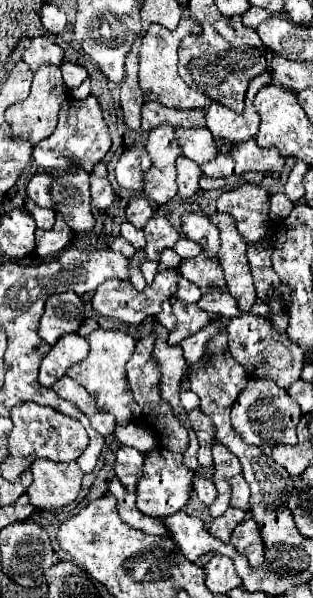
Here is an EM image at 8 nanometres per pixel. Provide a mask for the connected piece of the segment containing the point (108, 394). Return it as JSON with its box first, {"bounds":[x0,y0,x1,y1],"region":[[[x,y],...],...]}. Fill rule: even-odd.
{"bounds":[68,328,140,426],"region":[[[96,328],[90,336],[88,336],[88,342],[90,342],[90,352],[88,356],[70,366],[68,368],[68,376],[72,380],[76,380],[78,384],[84,384],[84,388],[88,390],[90,396],[96,398],[96,406],[100,408],[100,412],[110,412],[116,416],[116,422],[120,426],[124,424],[130,424],[132,420],[138,420],[140,418],[140,408],[132,396],[132,390],[130,386],[126,384],[126,372],[124,372],[124,364],[132,358],[132,352],[134,352],[134,346],[136,346],[136,340],[126,334],[126,332],[120,332],[120,330],[102,330],[102,328]]]}

